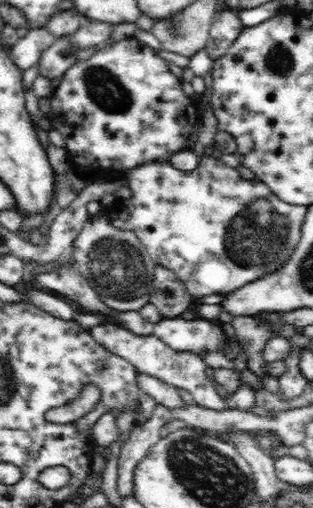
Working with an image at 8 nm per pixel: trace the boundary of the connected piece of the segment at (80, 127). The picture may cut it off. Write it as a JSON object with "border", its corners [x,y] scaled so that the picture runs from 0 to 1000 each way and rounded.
{"border":[[[428,73],[390,79],[316,93],[278,120],[240,122],[160,189],[157,244],[201,266],[214,309],[240,309],[240,321],[272,331],[425,335],[431,325],[537,317],[572,293],[617,291],[636,274],[636,250],[649,242],[642,217],[633,201],[585,183],[585,159],[470,89]]]}

